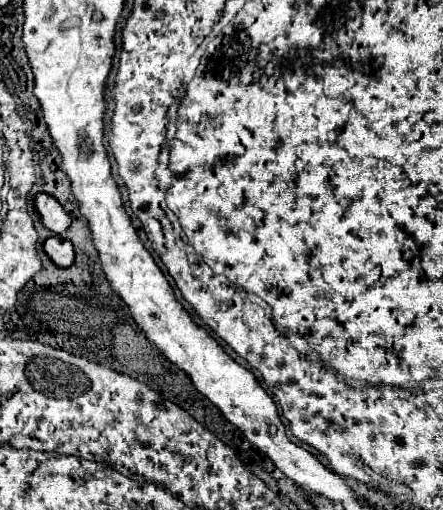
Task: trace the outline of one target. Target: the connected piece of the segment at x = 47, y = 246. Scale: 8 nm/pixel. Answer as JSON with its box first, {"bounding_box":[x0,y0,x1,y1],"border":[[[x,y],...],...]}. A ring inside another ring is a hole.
{"bounding_box":[44,235,74,269],"border":[[[58,235],[50,237],[44,243],[44,251],[62,269],[66,269],[66,267],[70,267],[74,263],[74,247],[72,247],[72,243],[68,239],[62,239]]]}

